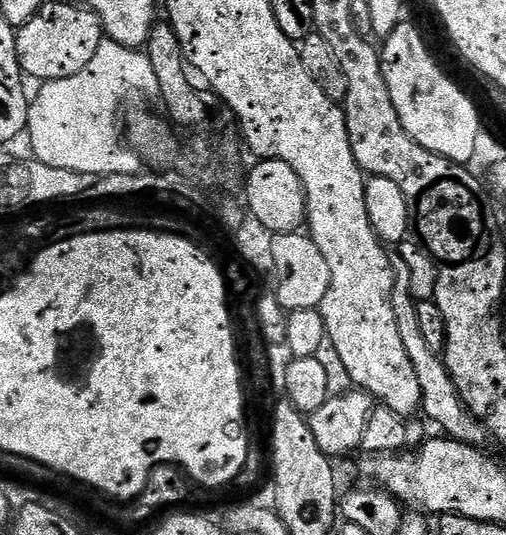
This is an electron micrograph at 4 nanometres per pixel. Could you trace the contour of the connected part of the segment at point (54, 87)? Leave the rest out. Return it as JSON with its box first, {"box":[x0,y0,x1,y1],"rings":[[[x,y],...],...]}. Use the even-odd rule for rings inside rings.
{"box":[25,40,159,176],"rings":[[[105,40],[77,76],[45,82],[38,88],[27,107],[25,131],[26,137],[31,137],[30,153],[36,162],[49,164],[49,168],[69,168],[69,172],[96,176],[138,175],[144,169],[144,160],[127,145],[121,133],[123,101],[134,90],[148,90],[153,96],[159,94],[153,64],[149,64],[142,49],[131,50]]]}

